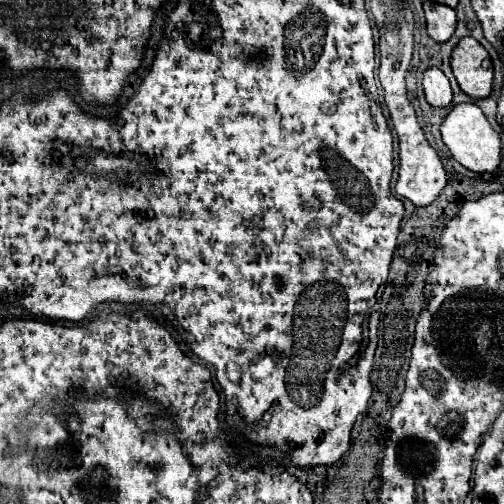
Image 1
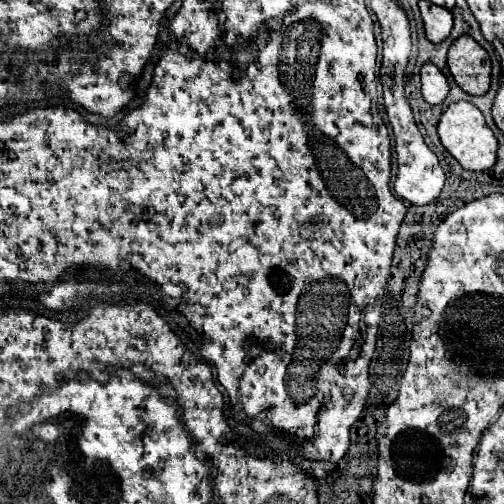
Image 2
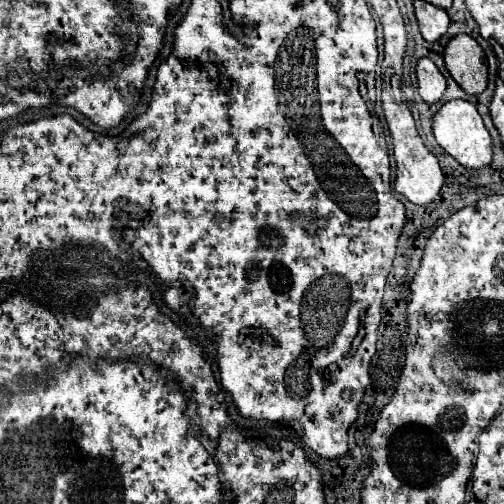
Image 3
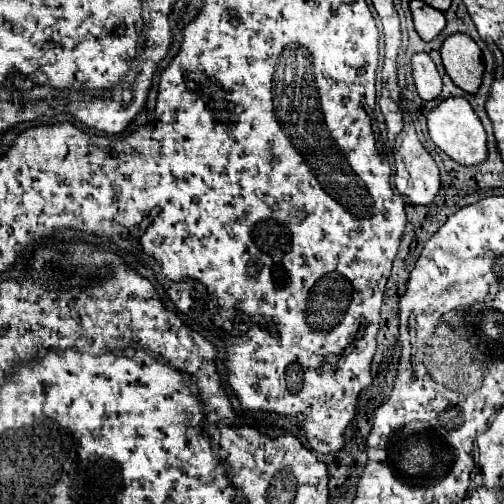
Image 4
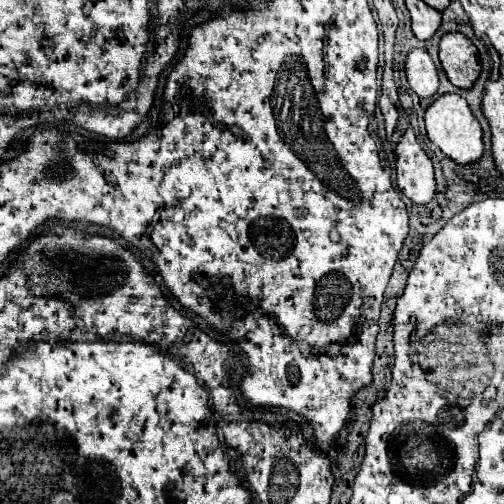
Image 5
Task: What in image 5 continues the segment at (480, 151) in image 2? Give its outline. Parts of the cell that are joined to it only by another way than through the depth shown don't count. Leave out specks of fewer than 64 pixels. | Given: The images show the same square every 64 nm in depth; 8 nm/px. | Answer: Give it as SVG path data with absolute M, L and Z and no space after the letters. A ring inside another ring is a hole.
M442 94L438 100L434 100L426 110L426 132L428 140L436 144L450 160L458 164L470 164L476 162L482 156L482 128L478 120L472 116L466 100L458 94Z

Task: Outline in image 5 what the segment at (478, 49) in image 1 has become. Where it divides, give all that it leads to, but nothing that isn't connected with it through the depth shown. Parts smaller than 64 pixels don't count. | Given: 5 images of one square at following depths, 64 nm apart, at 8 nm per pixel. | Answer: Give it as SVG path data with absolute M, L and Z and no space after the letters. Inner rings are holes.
M448 32L442 36L440 62L448 80L458 88L472 88L482 70L476 46L460 32Z

